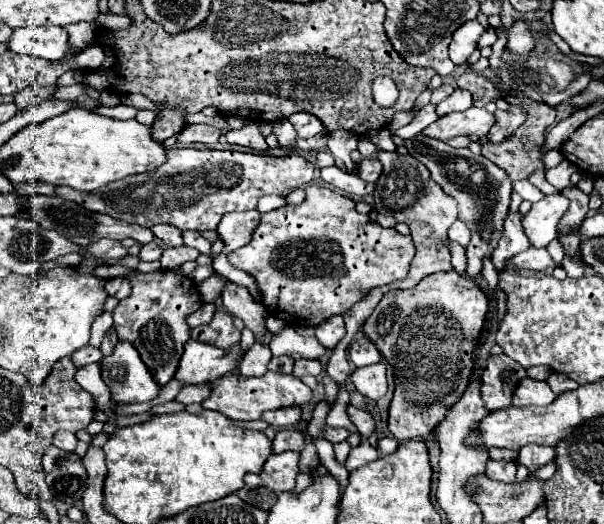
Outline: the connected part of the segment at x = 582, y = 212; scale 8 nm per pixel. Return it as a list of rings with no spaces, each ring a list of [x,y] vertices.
[[[566,189],[562,191],[568,199],[570,199],[570,207],[566,211],[566,217],[560,219],[558,223],[558,231],[566,229],[566,227],[580,227],[582,225],[582,219],[586,219],[586,213],[588,213],[588,195],[582,193],[580,189]]]

